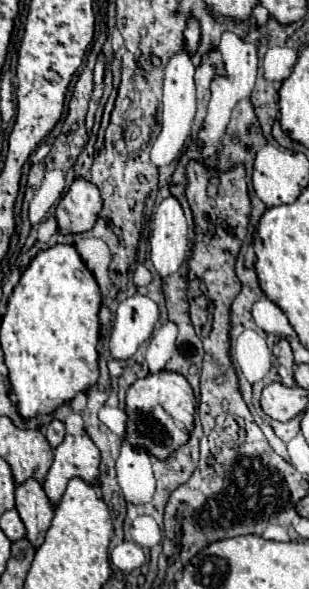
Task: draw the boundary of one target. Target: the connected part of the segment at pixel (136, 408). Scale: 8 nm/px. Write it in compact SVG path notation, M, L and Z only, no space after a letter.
M162 370L158 374L148 374L146 378L136 380L126 390L126 436L124 440L134 450L144 450L146 454L166 460L180 446L184 446L194 428L196 398L188 380L176 372Z

